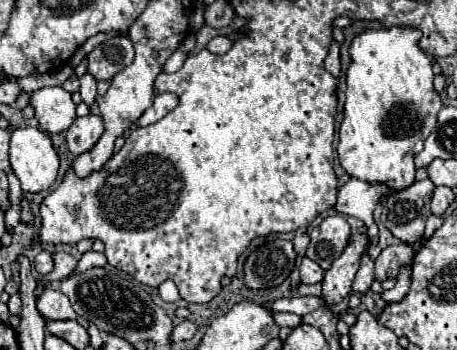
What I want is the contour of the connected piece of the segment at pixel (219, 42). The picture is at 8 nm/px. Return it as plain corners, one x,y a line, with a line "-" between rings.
218,35
218,37
214,37
214,39
206,45
206,49
208,49
210,53
226,53
226,51
230,49
230,39
224,37
224,35

